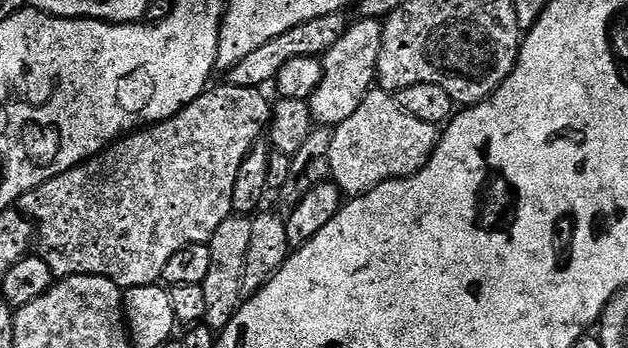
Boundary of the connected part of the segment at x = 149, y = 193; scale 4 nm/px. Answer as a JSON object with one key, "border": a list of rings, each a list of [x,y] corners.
{"border":[[[226,83],[222,88],[210,87],[202,96],[195,98],[183,110],[179,110],[171,118],[160,120],[157,124],[148,125],[136,132],[130,132],[109,145],[99,156],[93,156],[84,164],[78,164],[70,172],[59,174],[39,187],[33,188],[27,194],[23,194],[19,201],[20,211],[24,212],[35,225],[35,240],[39,245],[39,254],[51,266],[54,277],[66,276],[102,276],[111,282],[115,282],[122,290],[128,290],[135,286],[147,286],[161,280],[163,270],[171,257],[179,254],[192,244],[208,244],[209,239],[223,226],[227,217],[234,215],[231,206],[231,190],[235,190],[235,174],[239,174],[239,166],[243,166],[243,158],[253,149],[253,145],[262,139],[266,131],[271,115],[271,100],[265,97],[266,93],[259,88],[244,88],[243,86],[231,86]]]}

